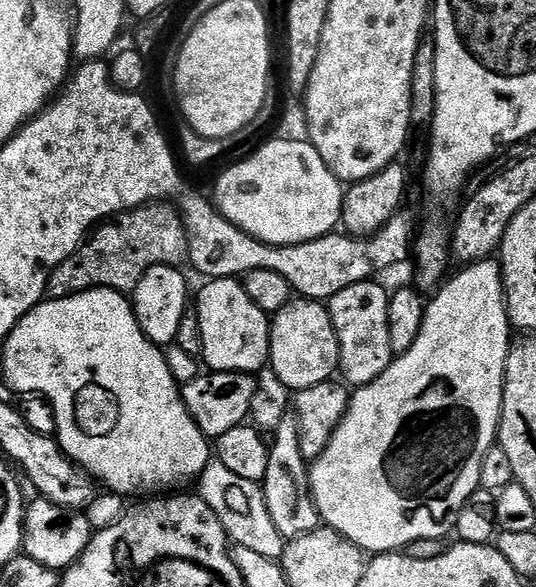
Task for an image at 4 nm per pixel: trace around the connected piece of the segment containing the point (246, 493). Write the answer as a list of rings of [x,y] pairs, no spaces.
[[[211,460],[198,480],[198,493],[202,499],[215,511],[220,523],[228,532],[229,540],[237,546],[251,549],[262,557],[281,560],[286,541],[278,533],[266,509],[263,486],[260,483],[246,481],[237,477],[222,465],[220,460]]]

